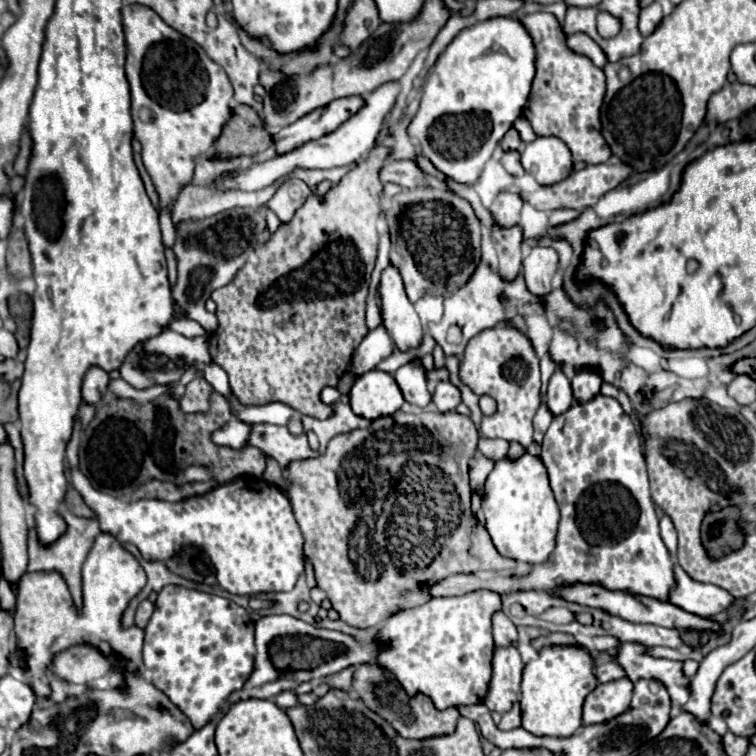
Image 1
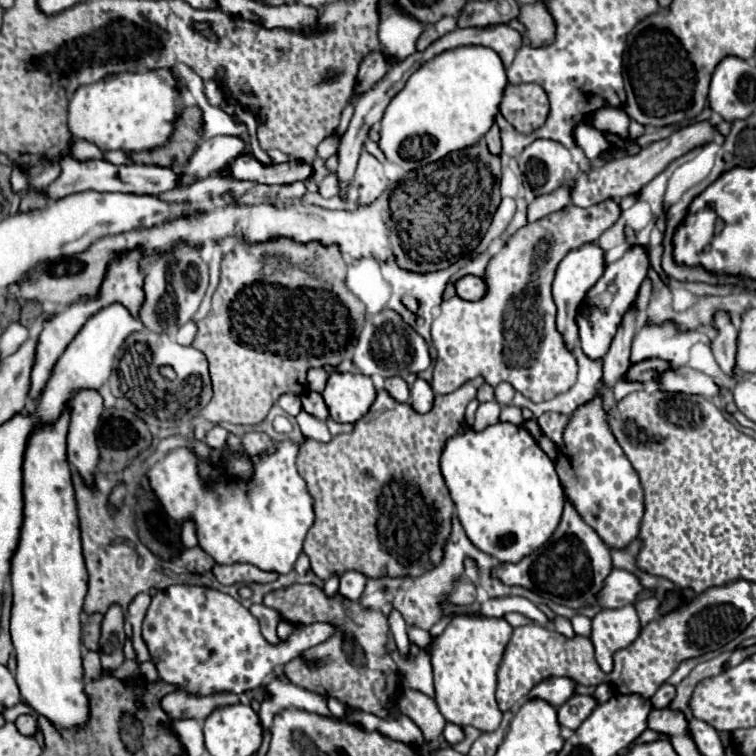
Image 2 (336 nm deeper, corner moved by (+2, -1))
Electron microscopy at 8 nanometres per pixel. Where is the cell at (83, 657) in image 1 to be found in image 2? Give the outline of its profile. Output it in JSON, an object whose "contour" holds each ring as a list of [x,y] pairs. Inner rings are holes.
{"contour":[[[114,603],[102,621],[102,637],[100,637],[100,659],[104,671],[114,671],[122,665],[124,661],[124,643],[126,643],[126,633],[124,633],[124,611],[118,603]]]}

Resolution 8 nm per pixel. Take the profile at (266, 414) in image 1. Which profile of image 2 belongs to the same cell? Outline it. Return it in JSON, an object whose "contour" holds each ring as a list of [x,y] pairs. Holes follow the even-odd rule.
{"contour":[[[302,411],[302,413],[296,417],[296,421],[298,421],[298,425],[302,427],[304,437],[308,437],[308,439],[316,439],[316,441],[320,441],[320,443],[328,443],[328,441],[332,439],[332,435],[330,435],[326,423],[318,421],[316,417],[308,415],[306,411]]]}

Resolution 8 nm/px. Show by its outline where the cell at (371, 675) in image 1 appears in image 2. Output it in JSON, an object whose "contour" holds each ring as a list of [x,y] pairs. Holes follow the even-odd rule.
{"contour":[[[298,583],[268,593],[262,603],[276,609],[290,625],[310,625],[314,621],[322,621],[334,625],[336,629],[322,645],[306,649],[306,653],[284,665],[284,675],[288,681],[322,697],[334,697],[348,707],[388,719],[388,709],[384,705],[400,695],[402,685],[398,667],[386,653],[388,621],[384,613],[372,607],[364,607],[360,601],[350,601],[340,593],[336,593],[332,599],[316,585]],[[306,661],[318,661],[318,665],[306,665]]]}

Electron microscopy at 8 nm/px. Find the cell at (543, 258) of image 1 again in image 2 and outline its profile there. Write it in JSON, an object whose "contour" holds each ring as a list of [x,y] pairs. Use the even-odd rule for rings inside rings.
{"contour":[[[588,243],[582,245],[580,249],[576,249],[574,253],[570,251],[562,263],[558,265],[556,271],[556,279],[554,279],[554,301],[558,307],[558,331],[562,333],[562,337],[566,339],[568,349],[578,357],[582,353],[582,347],[578,345],[578,325],[576,325],[576,317],[578,317],[578,309],[582,307],[582,301],[586,299],[586,293],[590,291],[590,287],[596,285],[596,281],[602,277],[606,269],[606,261],[604,261],[604,251],[596,245],[596,243]]]}

